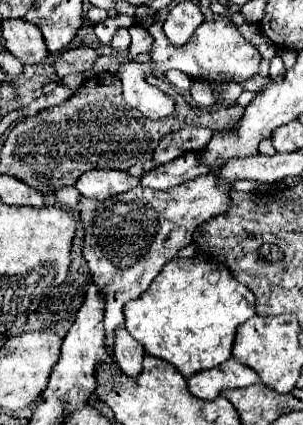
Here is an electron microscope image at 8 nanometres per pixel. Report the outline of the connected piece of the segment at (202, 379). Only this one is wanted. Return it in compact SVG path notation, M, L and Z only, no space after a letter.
M229 359L219 367L199 371L187 379L189 391L199 399L215 399L223 389L239 389L259 383L253 369L247 369L243 363Z

